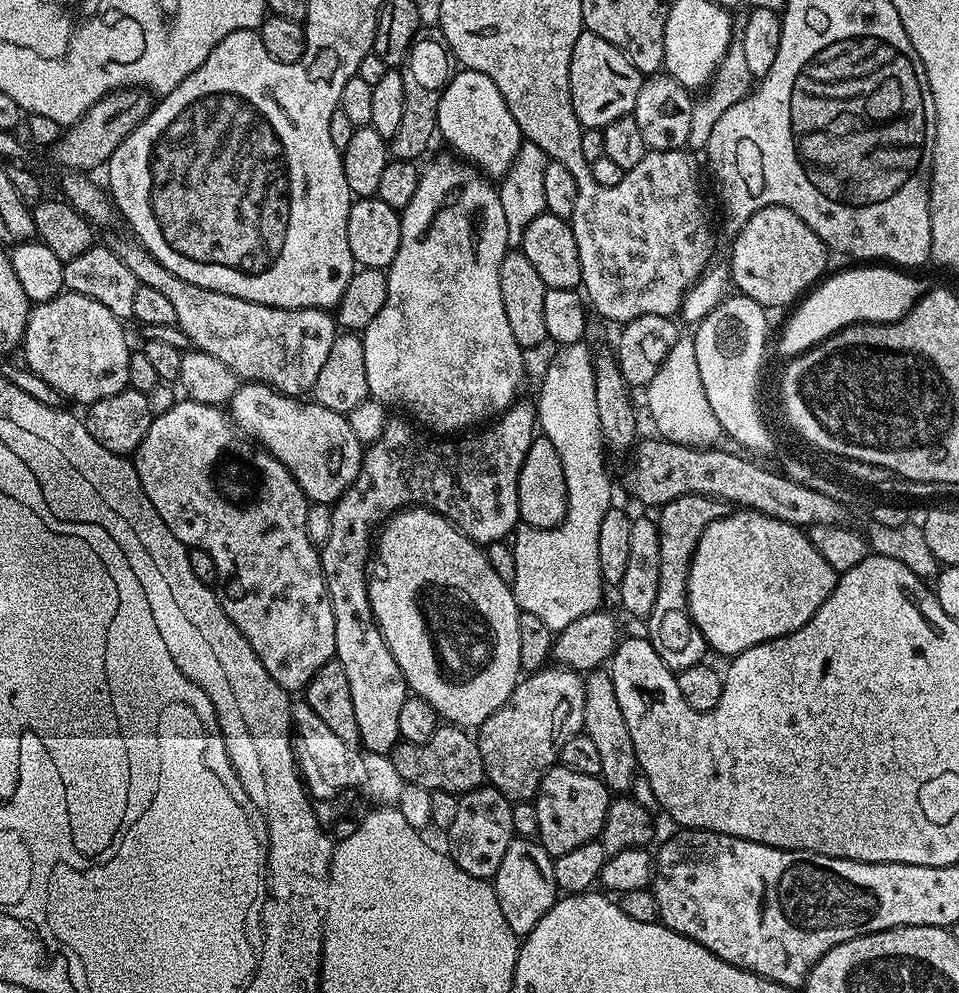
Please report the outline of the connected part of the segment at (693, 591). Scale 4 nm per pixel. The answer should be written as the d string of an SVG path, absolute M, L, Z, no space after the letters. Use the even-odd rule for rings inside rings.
M732 510L728 515L710 522L710 526L706 526L702 530L702 538L698 538L698 546L694 550L690 578L688 579L688 614L697 630L702 634L702 638L706 638L709 649L713 653L715 651L721 652L722 655L728 656L727 658L735 658L740 652L750 650L750 646L758 646L767 640L782 638L786 634L798 630L806 622L810 622L810 618L820 609L822 602L826 602L826 598L830 598L837 579L838 573L830 566L830 562L826 562L826 558L822 558L822 554L818 554L814 542L805 529L798 528L790 522L782 522L778 518L770 518L761 512Z

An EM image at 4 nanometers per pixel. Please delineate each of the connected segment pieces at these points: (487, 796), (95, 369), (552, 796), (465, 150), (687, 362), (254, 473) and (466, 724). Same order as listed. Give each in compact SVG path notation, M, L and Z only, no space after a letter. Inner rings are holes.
M480 785L473 791L463 793L448 828L447 855L460 869L475 880L490 880L496 875L498 863L509 848L515 830L513 828L513 803L497 788Z
M64 290L49 301L31 305L26 328L22 331L23 363L34 374L38 374L42 382L50 382L50 386L54 386L54 390L58 390L65 401L77 400L81 406L89 406L99 399L109 398L110 395L128 388L130 347L128 348L128 340L124 337L124 327L125 325L101 302L80 293Z
M554 766L542 778L534 803L537 810L538 842L549 856L555 858L601 835L610 793L600 776L578 774L578 770Z
M469 68L457 71L441 92L436 130L439 139L444 139L459 159L476 165L489 178L504 177L522 143L518 122L514 122L514 114L510 114L498 86L486 74Z
M681 335L673 349L666 354L653 380L646 387L648 412L656 423L661 437L675 444L685 444L691 448L711 448L721 436L720 423L710 410L706 390L702 390L702 374L698 374L698 354L694 354L692 336Z
M202 422L202 432L151 432L146 431L146 436L142 438L142 442L135 450L134 463L136 465L136 473L138 478L142 482L142 490L146 490L146 498L150 498L150 506L154 506L154 510L158 510L158 518L162 518L162 522L166 522L166 526L170 530L170 534L174 534L174 538L178 538L189 549L195 550L195 548L201 548L206 555L212 559L212 564L216 567L216 584L214 583L214 591L216 593L216 599L220 601L221 613L233 624L235 631L245 636L246 642L249 643L251 648L251 655L257 656L262 662L262 666L266 666L266 670L270 674L270 678L274 678L274 682L278 682L278 686L282 686L289 694L296 694L296 691L304 690L308 687L311 679L314 678L315 672L326 663L331 662L336 655L335 650L335 630L334 630L334 610L332 609L332 603L327 594L327 586L324 581L324 571L320 565L320 554L317 545L312 545L312 540L308 537L310 534L310 524L276 524L276 464L278 458L274 458L264 448L261 448L259 444L253 442L249 437L245 436L239 428L232 422Z
M413 506L402 508L393 512L387 520L383 521L379 529L380 537L375 537L374 551L370 556L368 565L368 601L372 607L373 618L376 627L380 629L381 636L394 656L394 660L404 675L407 687L413 697L420 697L430 704L440 718L449 725L459 726L465 730L476 730L498 706L510 698L510 694L516 689L516 685L522 676L519 662L519 616L520 607L516 605L516 599L512 593L509 581L500 577L500 572L488 561L488 556L481 545L476 544L466 534L462 534L442 514L432 511L431 508Z

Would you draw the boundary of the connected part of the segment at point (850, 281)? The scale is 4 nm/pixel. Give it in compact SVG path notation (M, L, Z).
M892 266L856 267L860 268L840 272L837 276L829 275L795 305L796 313L785 322L784 329L780 332L780 341L777 344L775 341L774 352L784 356L783 358L799 356L849 324L889 324L892 320L901 320L926 291L926 285L920 280L915 280L912 277L915 275L907 271L897 270Z

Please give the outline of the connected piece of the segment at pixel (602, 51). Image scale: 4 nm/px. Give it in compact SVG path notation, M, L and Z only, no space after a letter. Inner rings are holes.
M587 30L581 32L578 42L574 42L574 50L570 54L570 98L574 106L574 114L584 128L603 130L614 118L632 115L638 102L638 90L642 83L642 73L632 65L630 58L622 54L606 38L598 38L598 34Z

